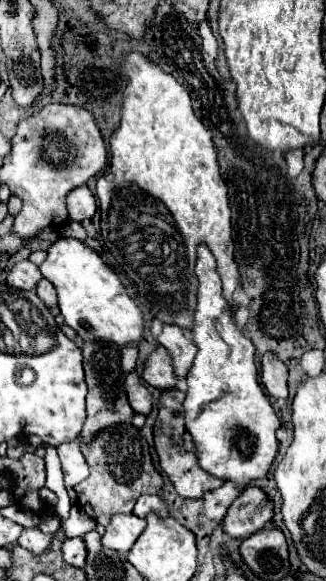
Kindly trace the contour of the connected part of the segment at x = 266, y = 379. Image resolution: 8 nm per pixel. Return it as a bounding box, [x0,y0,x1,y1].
[262,355,288,401]

